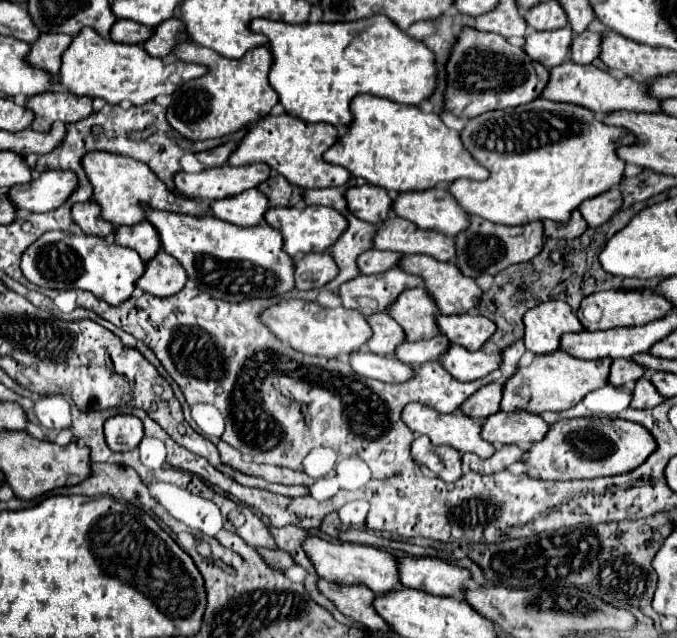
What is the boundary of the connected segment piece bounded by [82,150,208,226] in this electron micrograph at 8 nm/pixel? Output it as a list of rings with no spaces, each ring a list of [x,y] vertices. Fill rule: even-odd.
[[[92,150],[82,156],[82,168],[92,184],[92,200],[100,206],[102,218],[112,222],[114,226],[122,226],[122,224],[132,226],[132,224],[142,222],[144,212],[140,208],[140,202],[146,202],[158,210],[170,210],[170,212],[182,212],[182,214],[206,214],[208,212],[208,200],[202,200],[200,204],[196,204],[190,198],[172,194],[146,164],[134,158],[126,158],[126,156],[104,152],[104,150]]]

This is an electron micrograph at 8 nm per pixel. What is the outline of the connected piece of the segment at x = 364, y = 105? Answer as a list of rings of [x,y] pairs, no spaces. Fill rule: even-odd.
[[[372,94],[354,96],[350,102],[352,122],[348,132],[324,152],[324,160],[350,170],[374,186],[386,190],[426,190],[458,178],[486,180],[488,170],[480,166],[462,146],[460,134],[450,130],[438,114],[424,114],[418,106],[396,104]]]

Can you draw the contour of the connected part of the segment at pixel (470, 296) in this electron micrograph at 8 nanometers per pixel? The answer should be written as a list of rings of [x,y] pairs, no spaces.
[[[408,254],[408,256],[402,256],[400,258],[400,264],[398,264],[404,272],[408,274],[416,274],[424,280],[424,288],[426,292],[432,296],[432,300],[436,302],[438,310],[442,314],[464,314],[468,312],[470,308],[474,308],[480,300],[480,294],[482,290],[476,286],[476,282],[468,276],[464,276],[460,272],[460,268],[456,268],[456,264],[452,262],[440,262],[432,256],[422,256],[422,254]]]

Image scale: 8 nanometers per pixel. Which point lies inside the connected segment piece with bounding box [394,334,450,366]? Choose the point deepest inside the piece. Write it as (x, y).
(412, 353)

